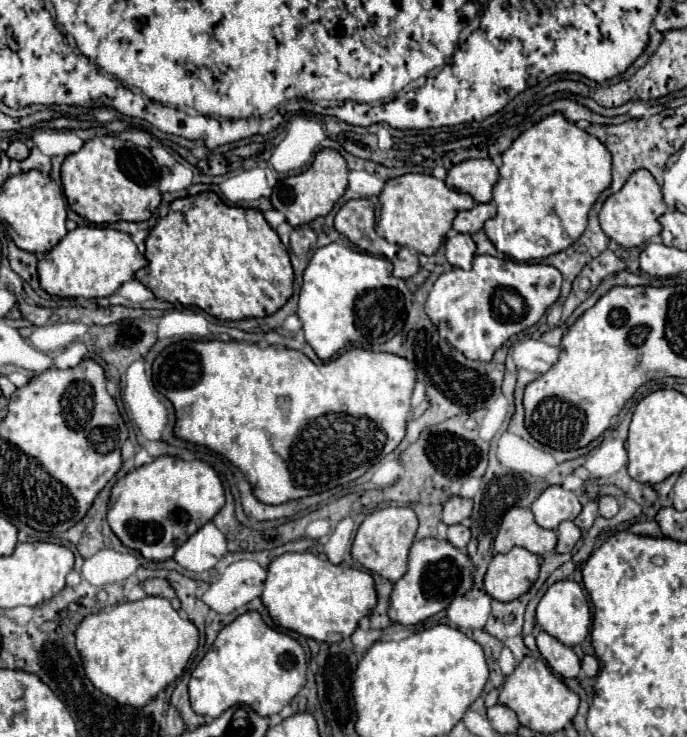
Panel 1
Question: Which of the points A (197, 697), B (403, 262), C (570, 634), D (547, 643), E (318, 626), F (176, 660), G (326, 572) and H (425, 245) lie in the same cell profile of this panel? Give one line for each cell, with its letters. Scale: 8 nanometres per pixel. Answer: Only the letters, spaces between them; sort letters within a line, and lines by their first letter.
A
B
C
D
E G
F
H

